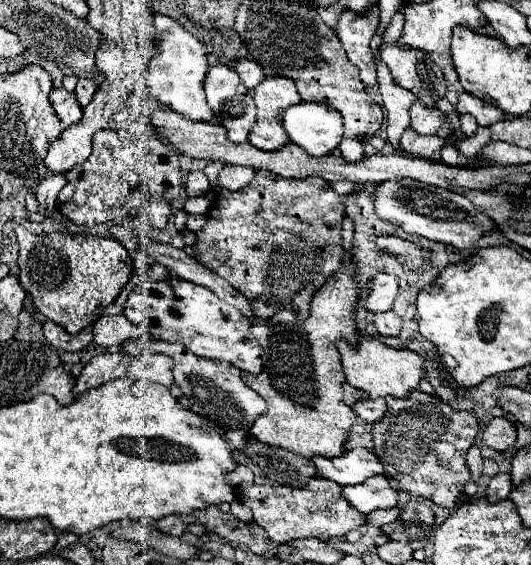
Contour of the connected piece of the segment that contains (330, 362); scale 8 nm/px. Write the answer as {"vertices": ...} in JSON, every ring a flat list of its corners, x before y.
{"vertices":[[347,256,323,286,323,294,317,292,311,300,307,320,299,320,291,310,281,310,267,322,253,324,253,336,265,352,265,366,261,374,243,374,243,382,263,396,269,406,269,412,257,418,251,428,251,434,259,442,291,450,305,458,337,458,345,454,347,434,357,416,343,402,345,374,335,342,345,340,353,346,359,342,355,322,359,292,357,266]]}

